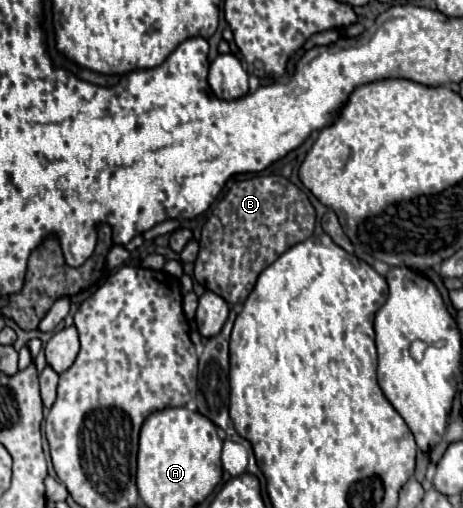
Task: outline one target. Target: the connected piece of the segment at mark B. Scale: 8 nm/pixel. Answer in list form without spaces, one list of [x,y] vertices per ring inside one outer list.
[[[257,175],[237,181],[215,205],[203,225],[195,279],[223,297],[229,305],[243,305],[253,291],[259,273],[289,247],[309,239],[315,231],[315,209],[309,197],[279,175]]]

